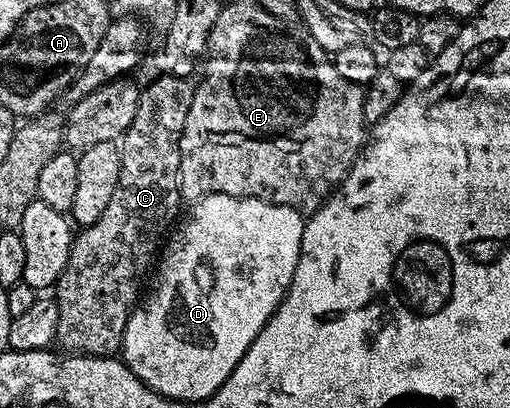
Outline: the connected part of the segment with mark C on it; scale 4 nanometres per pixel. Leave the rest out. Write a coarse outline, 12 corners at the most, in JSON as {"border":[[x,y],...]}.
{"border":[[196,88],[141,89],[118,188],[54,287],[61,351],[115,355],[181,213]]}

